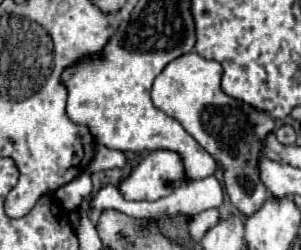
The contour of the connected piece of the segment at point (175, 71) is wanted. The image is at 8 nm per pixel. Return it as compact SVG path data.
M196 52L172 60L154 80L152 102L168 116L176 118L184 130L218 162L224 176L224 190L232 204L246 216L254 214L268 198L268 190L260 178L258 162L262 154L262 138L276 132L276 120L246 104L230 98L222 86L222 66L214 60L204 60Z

